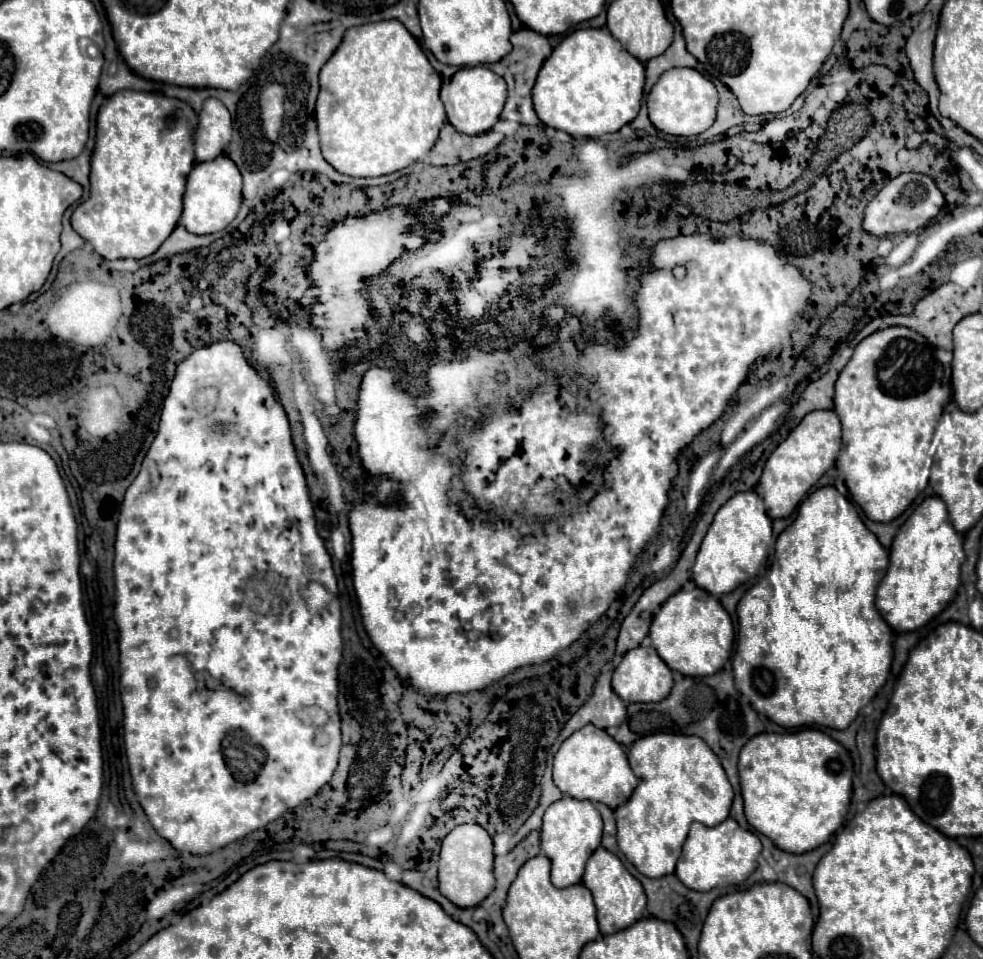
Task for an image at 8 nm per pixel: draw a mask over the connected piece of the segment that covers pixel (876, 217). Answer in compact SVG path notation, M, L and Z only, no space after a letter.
M907 172L893 180L889 180L879 194L867 204L863 214L863 230L871 236L891 236L891 234L903 234L903 232L915 232L917 228L925 226L931 218L939 214L943 208L945 198L941 190L935 186L935 182L925 174Z

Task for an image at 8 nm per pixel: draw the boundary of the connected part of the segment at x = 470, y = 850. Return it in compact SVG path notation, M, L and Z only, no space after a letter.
M479 824L455 826L441 844L439 856L439 890L459 908L479 906L495 888L493 876L493 840Z

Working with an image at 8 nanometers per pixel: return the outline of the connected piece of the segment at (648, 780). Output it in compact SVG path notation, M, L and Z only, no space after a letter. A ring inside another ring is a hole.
M653 734L639 738L629 750L629 764L641 782L633 796L615 808L619 848L641 874L667 876L675 870L691 822L715 826L727 820L733 788L719 758L699 736Z

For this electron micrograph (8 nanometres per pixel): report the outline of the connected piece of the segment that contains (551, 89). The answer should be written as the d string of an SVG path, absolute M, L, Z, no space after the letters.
M581 28L565 36L545 60L533 88L533 104L545 126L571 136L597 138L635 120L643 100L643 84L643 64L607 28Z

